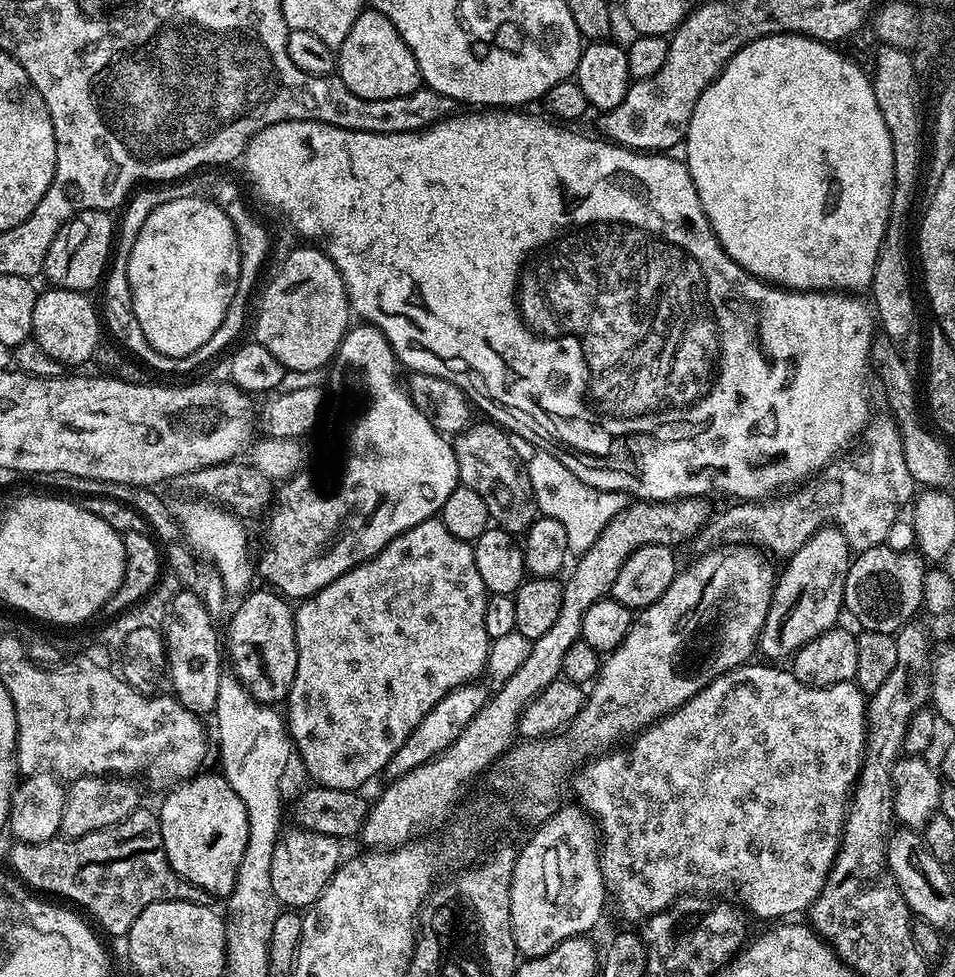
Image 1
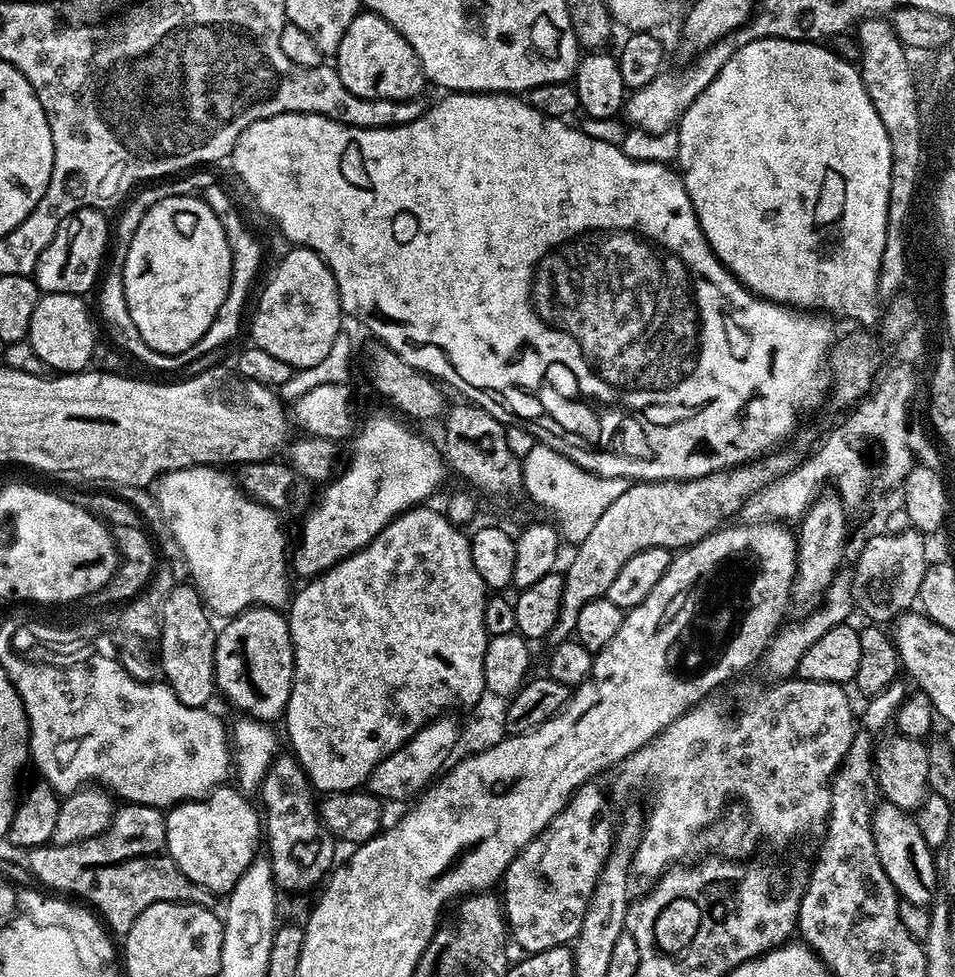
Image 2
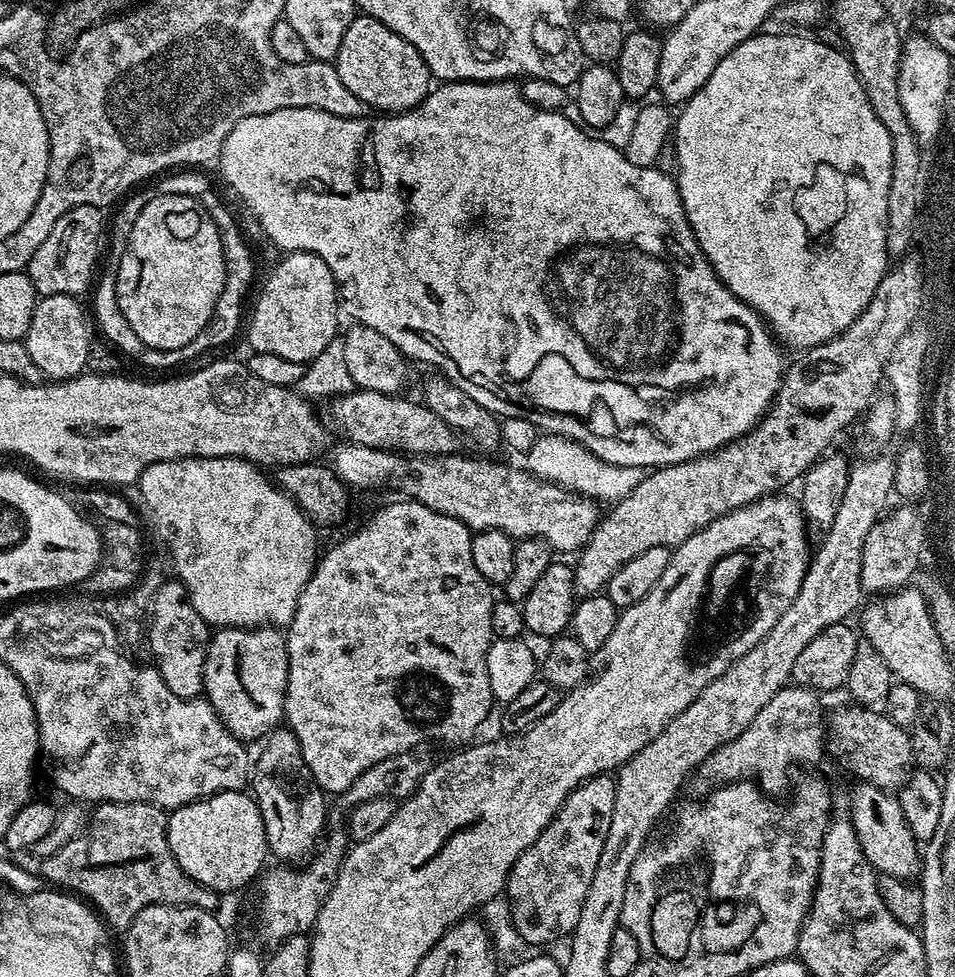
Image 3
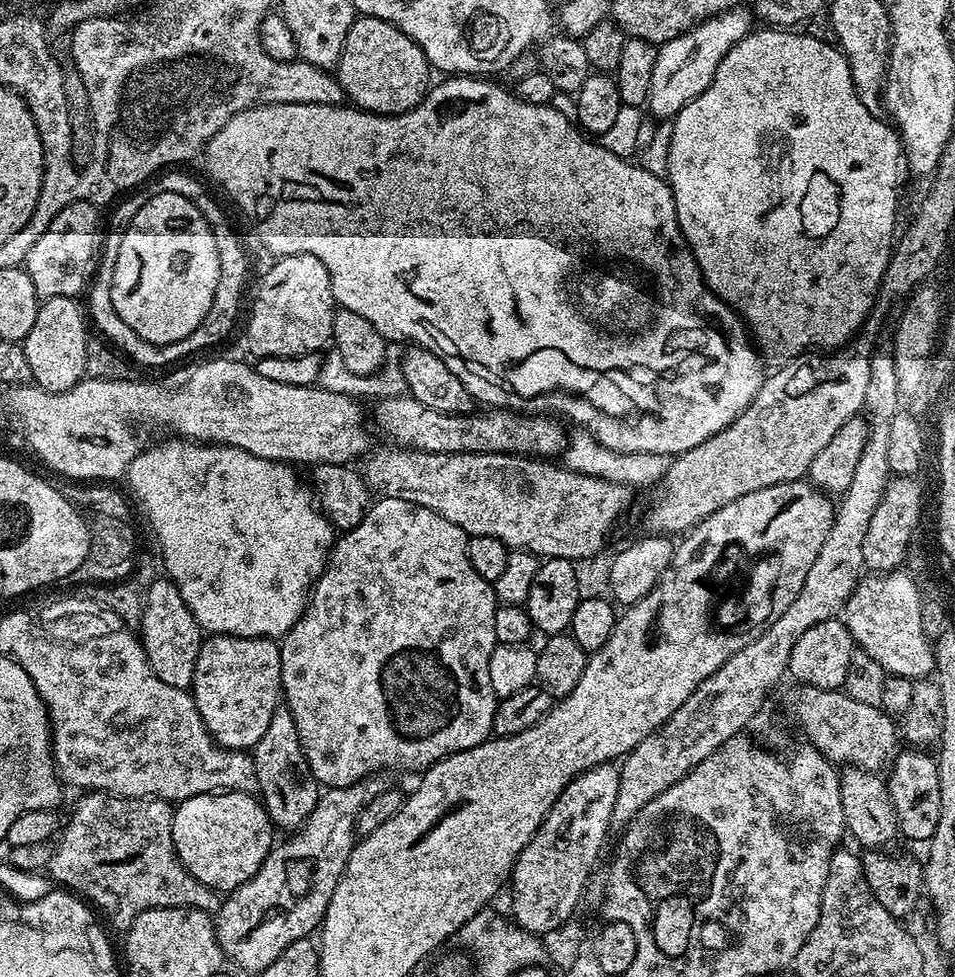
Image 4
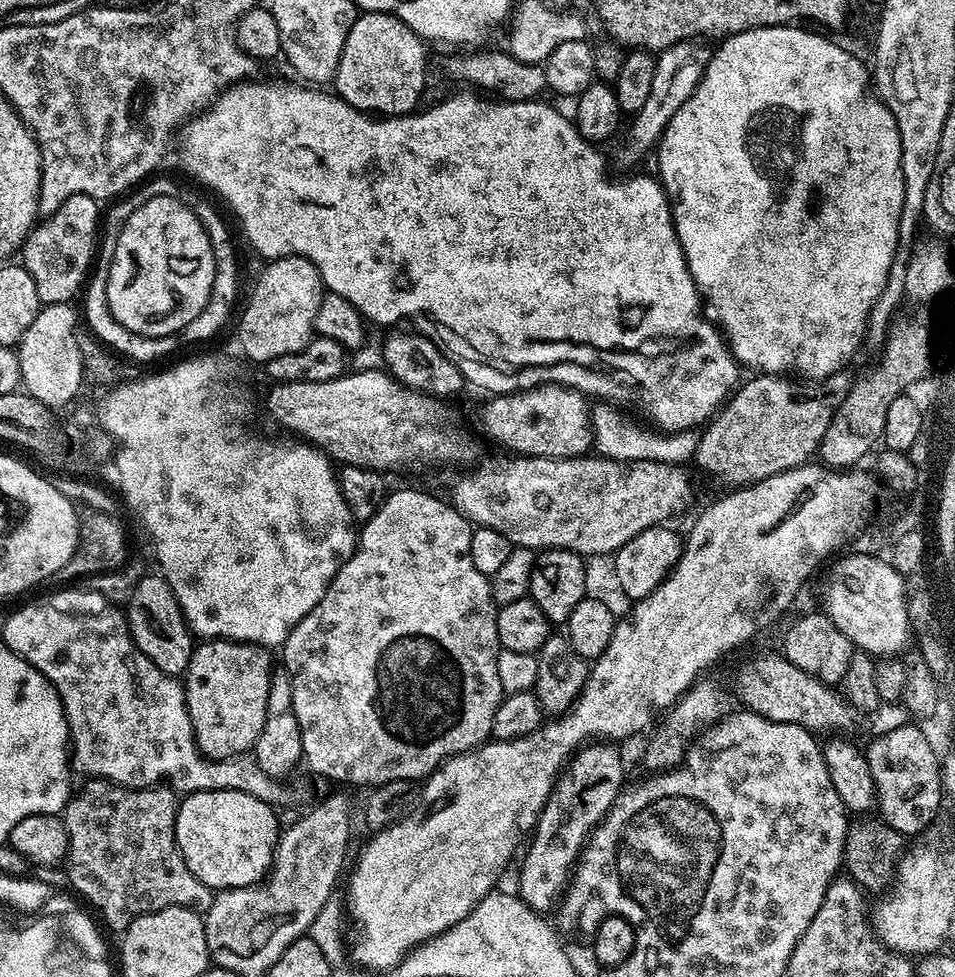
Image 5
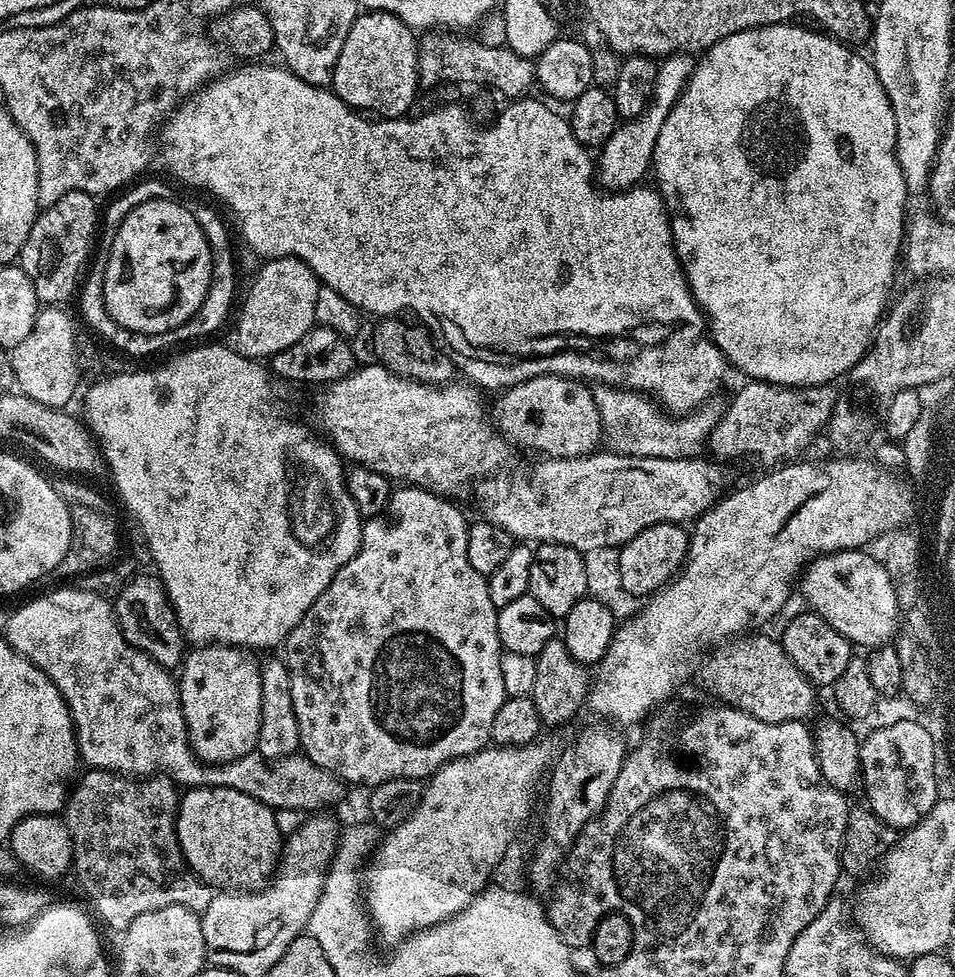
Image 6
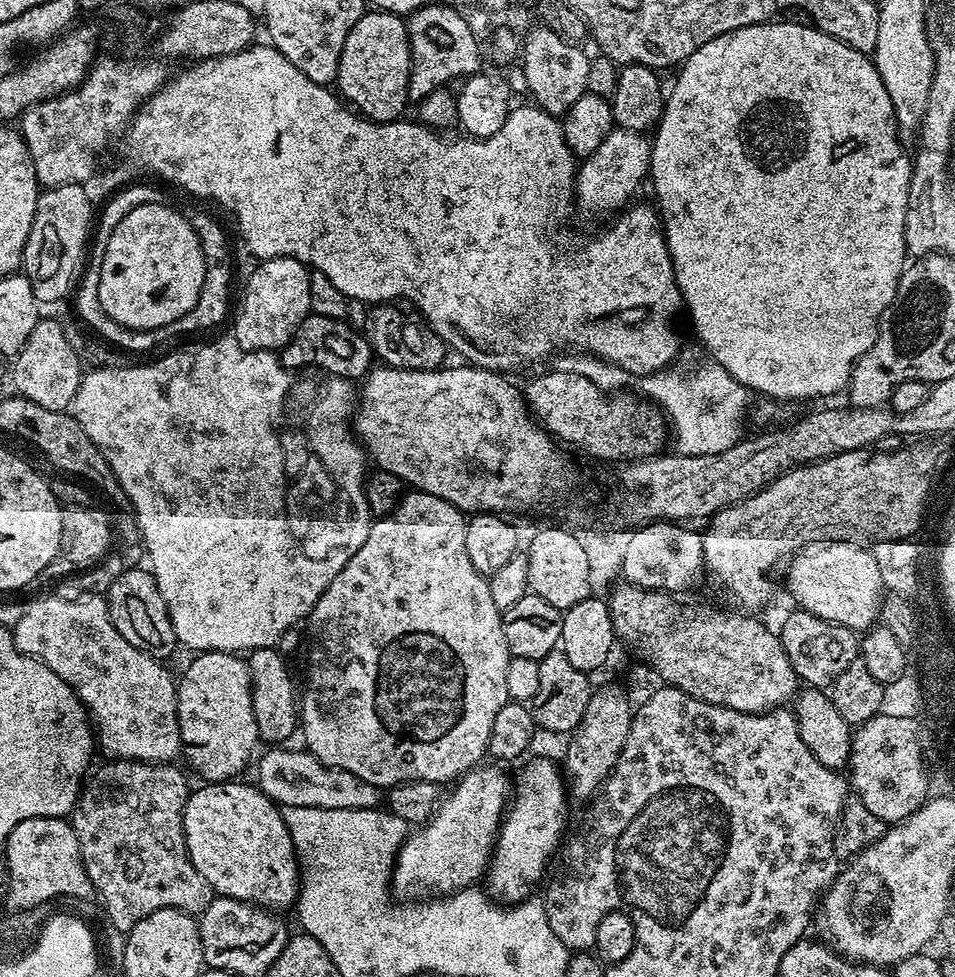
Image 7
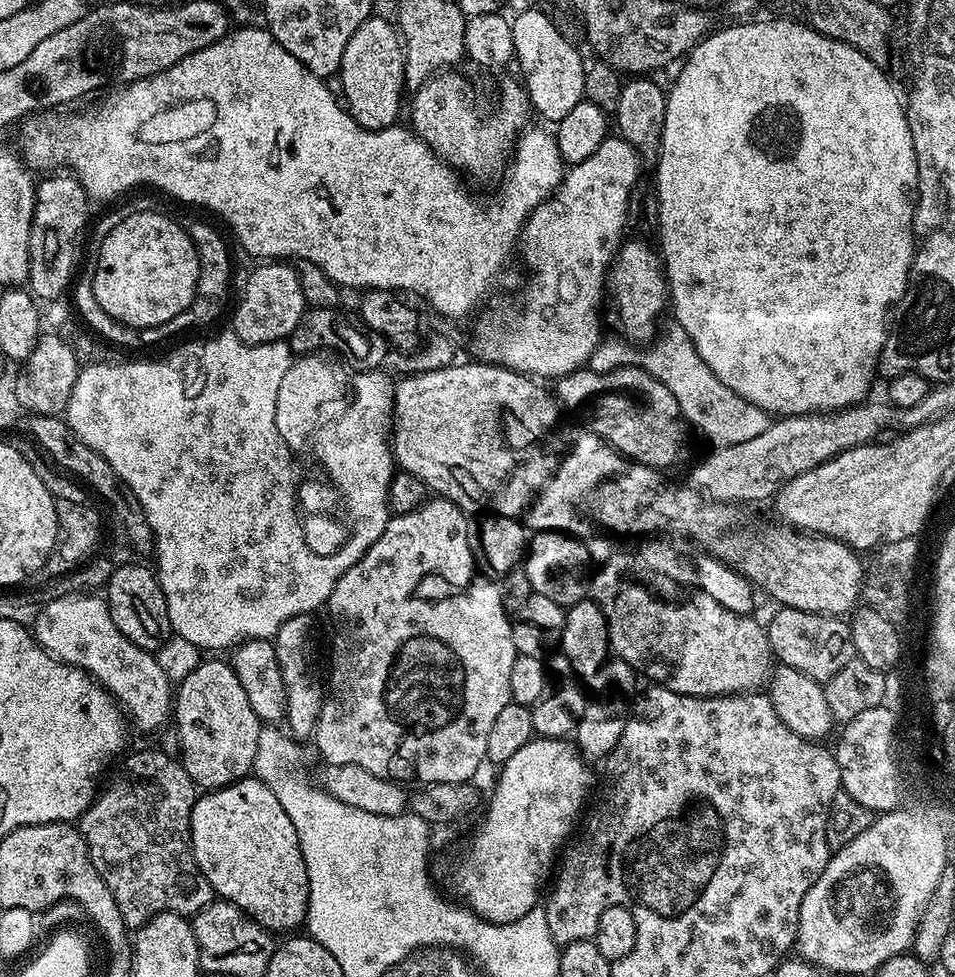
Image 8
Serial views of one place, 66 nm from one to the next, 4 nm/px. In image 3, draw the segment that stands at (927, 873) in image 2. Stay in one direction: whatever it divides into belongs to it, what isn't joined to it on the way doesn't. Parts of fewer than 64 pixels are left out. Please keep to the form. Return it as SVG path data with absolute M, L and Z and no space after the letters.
M860 782L855 786L857 788L852 792L850 819L866 858L880 876L915 881L922 867L922 848L906 822L906 814L902 814L899 799L873 784Z

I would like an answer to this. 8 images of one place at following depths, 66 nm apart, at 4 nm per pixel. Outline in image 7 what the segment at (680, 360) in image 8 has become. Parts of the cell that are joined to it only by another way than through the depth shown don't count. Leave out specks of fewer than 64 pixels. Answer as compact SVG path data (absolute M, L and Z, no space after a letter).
M704 358L704 361L696 368L696 373L693 376L684 376L684 372L677 366L669 367L663 372L654 372L651 376L639 377L638 384L640 384L639 391L643 393L647 399L655 402L662 409L665 417L670 421L670 432L674 437L674 444L676 440L675 451L681 456L701 456L702 454L722 454L722 450L730 450L730 446L734 446L739 442L740 439L745 435L744 432L744 419L749 419L750 416L750 404L748 408L748 396L750 397L749 389L745 388L744 385L738 383L735 378L732 377L728 371L724 369L721 364L713 362L711 359Z

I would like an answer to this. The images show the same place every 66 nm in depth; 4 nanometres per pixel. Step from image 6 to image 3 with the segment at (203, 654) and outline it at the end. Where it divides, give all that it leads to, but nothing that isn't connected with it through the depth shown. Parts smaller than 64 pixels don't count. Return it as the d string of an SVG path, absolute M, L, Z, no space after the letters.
M222 628L211 633L204 663L204 690L208 704L231 736L245 742L263 741L284 720L284 691L288 681L288 641L279 628Z

